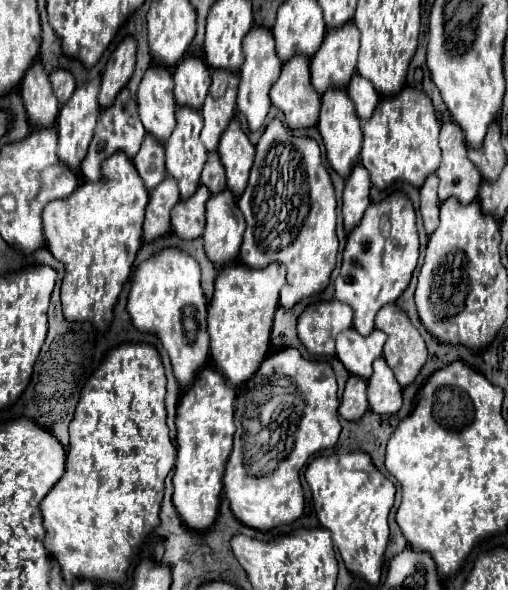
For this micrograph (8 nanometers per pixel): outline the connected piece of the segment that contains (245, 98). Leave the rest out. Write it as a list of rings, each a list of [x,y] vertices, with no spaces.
[[[254,26],[244,40],[244,64],[240,70],[240,90],[238,90],[238,110],[248,118],[250,130],[258,130],[264,124],[264,118],[270,110],[270,88],[278,80],[282,62],[274,50],[274,36],[270,30]]]

